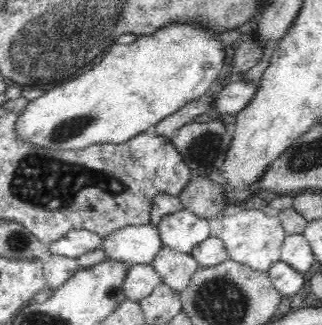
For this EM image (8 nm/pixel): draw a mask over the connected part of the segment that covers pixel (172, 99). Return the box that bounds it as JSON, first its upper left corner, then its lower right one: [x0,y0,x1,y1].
[18,20,226,151]

